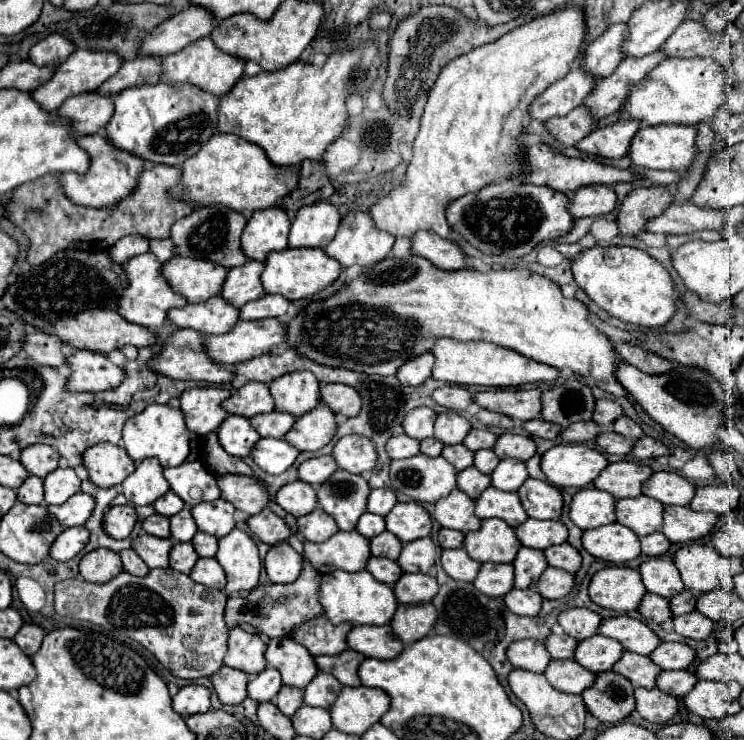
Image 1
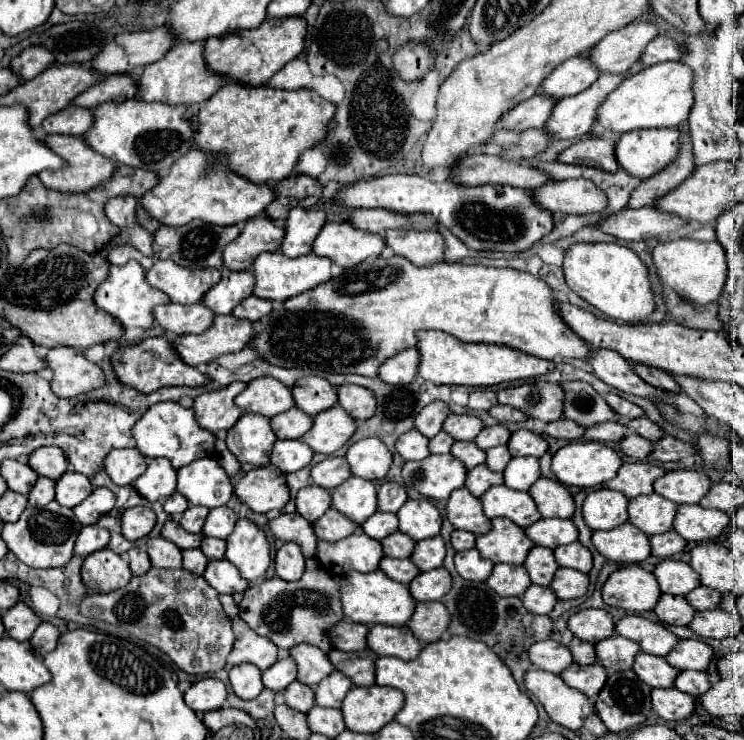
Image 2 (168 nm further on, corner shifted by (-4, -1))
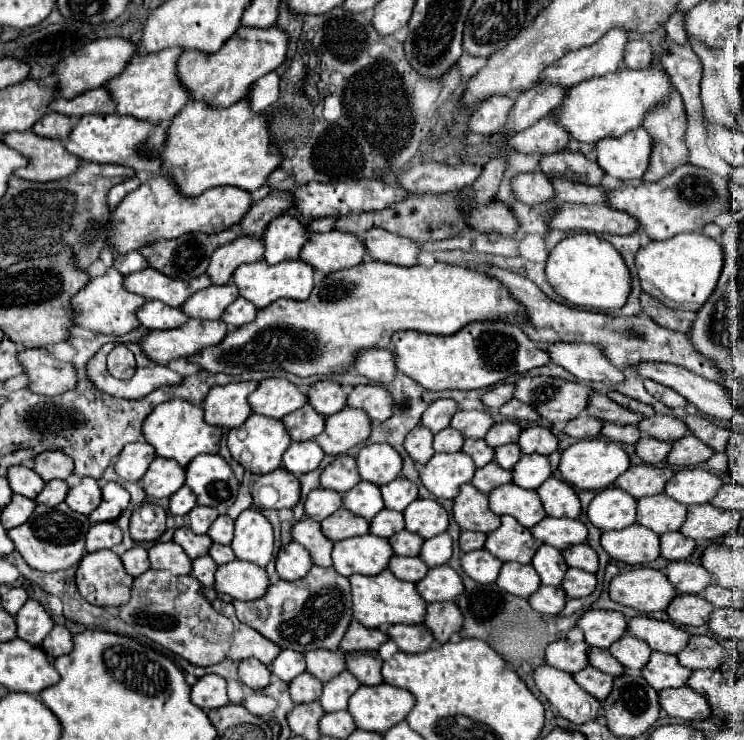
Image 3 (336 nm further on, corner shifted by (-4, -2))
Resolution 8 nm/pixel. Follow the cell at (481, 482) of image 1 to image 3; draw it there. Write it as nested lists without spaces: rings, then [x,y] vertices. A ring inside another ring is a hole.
[[[489,462],[487,466],[477,468],[477,472],[475,472],[471,484],[473,484],[477,490],[489,494],[489,492],[495,490],[497,486],[507,484],[507,482],[511,482],[511,480],[513,480],[511,470],[503,470],[497,462]]]

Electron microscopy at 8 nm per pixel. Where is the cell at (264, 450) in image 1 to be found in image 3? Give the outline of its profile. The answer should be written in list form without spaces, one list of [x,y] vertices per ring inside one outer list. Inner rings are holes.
[[[315,440],[293,442],[291,448],[283,454],[283,466],[295,476],[301,476],[319,468],[323,458],[325,458],[325,452],[319,448]]]

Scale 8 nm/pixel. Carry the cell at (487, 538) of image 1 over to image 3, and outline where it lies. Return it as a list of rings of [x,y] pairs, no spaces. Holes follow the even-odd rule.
[[[501,516],[501,526],[487,536],[485,544],[485,548],[499,560],[519,564],[531,564],[539,546],[541,542],[535,540],[513,516]]]

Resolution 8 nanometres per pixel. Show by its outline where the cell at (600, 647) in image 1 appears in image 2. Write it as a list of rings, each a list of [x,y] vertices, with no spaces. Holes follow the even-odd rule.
[[[611,635],[599,643],[595,643],[597,663],[601,663],[607,671],[625,671],[631,669],[633,657],[637,655],[639,645],[619,635]]]

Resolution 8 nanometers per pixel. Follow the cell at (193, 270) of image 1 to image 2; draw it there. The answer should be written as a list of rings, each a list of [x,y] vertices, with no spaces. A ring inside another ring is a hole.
[[[157,259],[147,271],[147,281],[159,291],[167,293],[173,303],[193,305],[201,303],[205,293],[221,279],[219,269],[189,269],[175,261]]]

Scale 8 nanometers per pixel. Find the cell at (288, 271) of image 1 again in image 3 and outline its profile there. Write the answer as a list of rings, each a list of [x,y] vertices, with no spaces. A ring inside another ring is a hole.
[[[259,260],[259,262],[251,262],[251,264],[241,264],[233,272],[233,284],[239,290],[239,296],[253,302],[257,308],[267,308],[271,302],[275,302],[279,298],[303,300],[311,294],[313,282],[315,282],[315,270],[309,264],[303,264],[301,260],[279,262],[273,266],[263,264],[263,260]]]

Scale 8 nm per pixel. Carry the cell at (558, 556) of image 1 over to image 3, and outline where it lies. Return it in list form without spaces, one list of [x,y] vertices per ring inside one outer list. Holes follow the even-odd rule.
[[[589,544],[571,546],[571,548],[563,550],[563,556],[569,566],[575,566],[575,568],[581,568],[587,572],[597,572],[597,568],[599,568],[599,558]]]

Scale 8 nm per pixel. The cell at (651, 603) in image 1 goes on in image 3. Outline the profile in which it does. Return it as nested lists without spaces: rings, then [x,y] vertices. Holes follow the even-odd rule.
[[[679,594],[673,604],[667,608],[667,614],[673,622],[683,626],[701,626],[709,622],[711,612],[717,610],[711,602],[695,594]]]

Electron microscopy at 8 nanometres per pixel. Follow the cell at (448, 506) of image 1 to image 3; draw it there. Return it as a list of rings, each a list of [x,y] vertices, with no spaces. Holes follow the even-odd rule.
[[[463,484],[459,496],[455,498],[453,516],[463,530],[475,530],[485,534],[497,530],[501,524],[499,516],[489,510],[487,494],[473,488],[473,484]]]

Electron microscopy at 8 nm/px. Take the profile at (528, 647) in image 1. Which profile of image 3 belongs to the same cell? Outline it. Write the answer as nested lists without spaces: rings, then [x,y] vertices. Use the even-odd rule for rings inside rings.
[[[557,640],[547,646],[545,662],[553,668],[559,668],[569,674],[577,674],[585,666],[589,666],[589,646],[587,642],[569,642],[569,640]]]

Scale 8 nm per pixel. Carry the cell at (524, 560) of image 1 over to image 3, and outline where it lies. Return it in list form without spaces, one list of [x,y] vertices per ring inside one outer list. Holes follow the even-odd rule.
[[[543,544],[537,550],[533,558],[533,566],[537,568],[537,574],[541,576],[541,582],[549,586],[559,586],[567,570],[561,550],[555,550],[553,546],[547,546],[547,544]]]

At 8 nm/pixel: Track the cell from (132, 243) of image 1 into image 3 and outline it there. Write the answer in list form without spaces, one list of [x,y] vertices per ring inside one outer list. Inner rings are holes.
[[[129,252],[129,254],[121,254],[115,258],[113,264],[121,274],[131,274],[131,272],[139,272],[139,268],[147,268],[147,262],[143,260],[143,256],[139,252]]]

